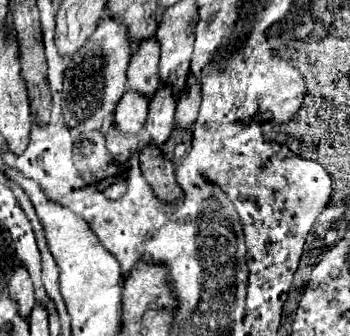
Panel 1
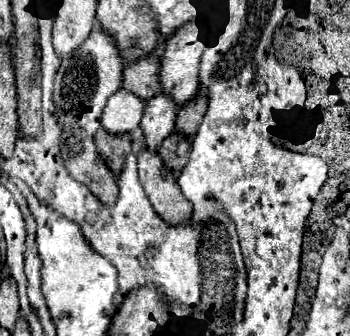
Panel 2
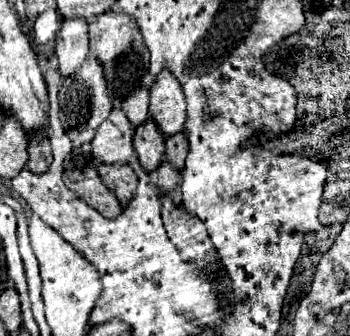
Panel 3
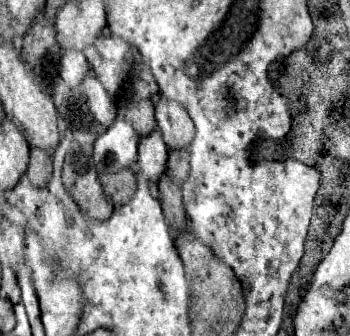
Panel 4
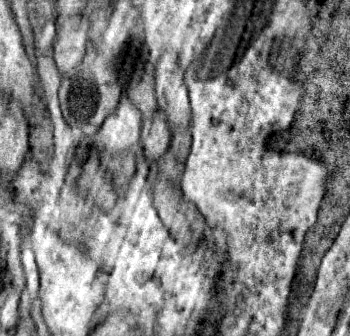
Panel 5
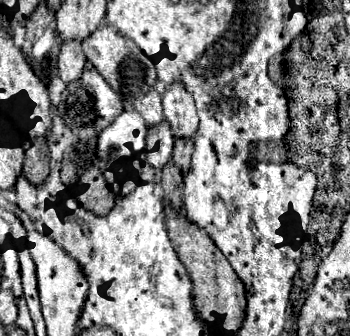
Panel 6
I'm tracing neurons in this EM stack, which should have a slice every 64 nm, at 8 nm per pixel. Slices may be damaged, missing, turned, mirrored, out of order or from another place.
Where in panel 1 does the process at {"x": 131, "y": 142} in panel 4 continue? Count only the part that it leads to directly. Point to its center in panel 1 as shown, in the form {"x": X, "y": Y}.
{"x": 132, "y": 115}

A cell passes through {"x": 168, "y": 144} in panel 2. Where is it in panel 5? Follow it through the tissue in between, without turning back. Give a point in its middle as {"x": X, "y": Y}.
{"x": 168, "y": 167}

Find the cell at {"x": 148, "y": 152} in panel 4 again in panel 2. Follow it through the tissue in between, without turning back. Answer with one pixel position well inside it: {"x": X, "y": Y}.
{"x": 157, "y": 124}

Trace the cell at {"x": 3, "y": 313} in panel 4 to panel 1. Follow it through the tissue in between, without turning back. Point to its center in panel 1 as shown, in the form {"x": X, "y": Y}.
{"x": 22, "y": 288}

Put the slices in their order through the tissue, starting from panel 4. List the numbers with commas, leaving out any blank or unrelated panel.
4, 6, 3, 5, 2, 1

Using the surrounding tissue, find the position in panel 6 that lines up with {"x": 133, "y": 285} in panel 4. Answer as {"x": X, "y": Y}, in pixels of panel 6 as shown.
{"x": 126, "y": 286}

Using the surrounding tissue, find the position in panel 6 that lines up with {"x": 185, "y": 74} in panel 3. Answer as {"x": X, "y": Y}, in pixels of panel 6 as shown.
{"x": 195, "y": 76}

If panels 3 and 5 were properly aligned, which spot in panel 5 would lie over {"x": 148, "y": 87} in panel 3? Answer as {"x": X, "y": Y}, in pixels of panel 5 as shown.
{"x": 152, "y": 87}

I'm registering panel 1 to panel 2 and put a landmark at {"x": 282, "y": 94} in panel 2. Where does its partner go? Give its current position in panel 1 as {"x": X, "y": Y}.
{"x": 275, "y": 95}

